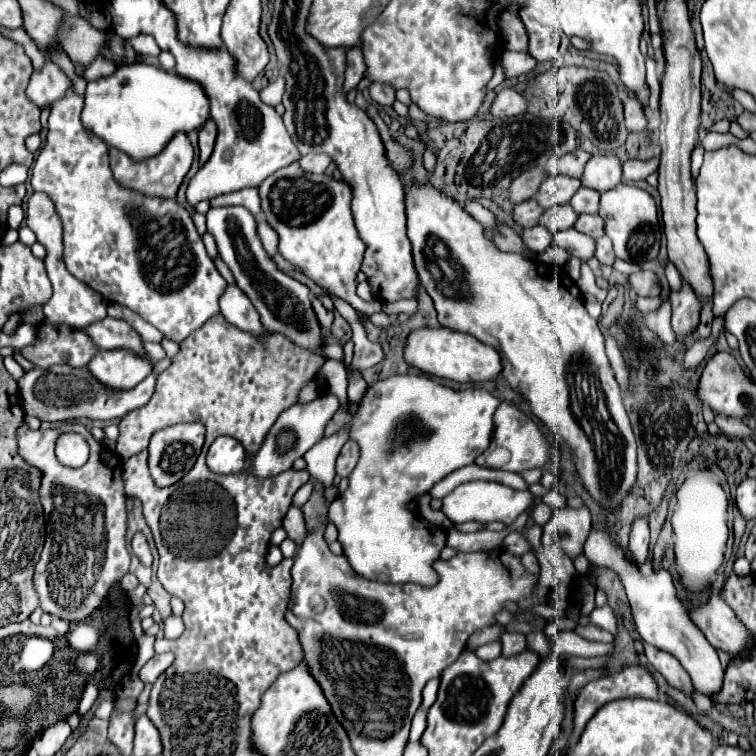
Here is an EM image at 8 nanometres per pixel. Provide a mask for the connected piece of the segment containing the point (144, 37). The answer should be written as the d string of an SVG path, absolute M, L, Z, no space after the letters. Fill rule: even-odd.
M138 34L138 36L130 38L128 44L132 46L132 50L136 54L142 54L142 56L158 56L160 54L160 48L158 48L156 40L148 34Z

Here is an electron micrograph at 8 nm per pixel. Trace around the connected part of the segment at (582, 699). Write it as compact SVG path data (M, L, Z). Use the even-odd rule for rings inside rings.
M634 664L634 666L628 666L616 674L610 674L606 678L600 678L596 682L590 682L588 686L582 688L582 692L578 694L576 702L574 702L574 728L572 728L572 744L578 742L578 738L582 736L588 720L594 716L592 712L602 708L604 704L612 702L612 700L618 700L618 698L634 698L634 696L642 696L642 698L656 698L660 700L664 696L664 692L660 690L654 674L648 670L648 666L644 664Z

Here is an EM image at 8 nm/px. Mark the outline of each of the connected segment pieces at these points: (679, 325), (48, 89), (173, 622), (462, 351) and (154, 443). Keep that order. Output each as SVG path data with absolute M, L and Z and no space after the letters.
M684 284L680 292L670 292L670 304L672 304L672 328L678 334L678 340L684 340L692 332L694 326L698 326L698 314L700 314L700 300L696 298L694 290Z
M46 60L40 70L34 70L26 92L28 92L28 98L36 106L42 108L44 104L52 104L60 96L64 96L68 86L70 86L70 80L62 72L62 68L58 64L54 64L54 62Z
M168 616L166 620L164 620L164 636L169 639L175 639L176 636L180 636L180 632L184 632L184 622L182 622L182 618L178 618L178 616Z
M444 326L414 330L404 346L404 360L426 374L454 380L454 382L484 382L492 380L500 372L500 356L494 348L488 348L472 334L456 332Z
M190 422L190 424L174 424L168 428L162 428L154 432L150 446L148 446L148 466L150 466L150 476L158 488L172 486L184 478L196 464L200 450L204 444L204 426L200 422Z

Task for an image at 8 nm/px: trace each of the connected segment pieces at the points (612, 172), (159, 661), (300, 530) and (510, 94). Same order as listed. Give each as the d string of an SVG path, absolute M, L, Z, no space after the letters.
M612 154L592 156L592 160L588 160L586 164L582 186L594 188L598 192L606 192L616 184L622 184L622 162Z
M164 652L164 654L154 654L144 668L140 670L140 680L142 682L156 682L156 678L174 662L174 652Z
M292 506L284 518L284 524L282 524L288 532L288 538L292 538L296 542L296 546L300 546L304 542L304 536L306 536L306 522L304 522L304 512L302 508L298 506Z
M504 88L498 96L496 96L496 100L494 100L494 104L492 104L492 108L490 108L490 112L494 114L494 116L516 116L516 114L524 114L528 110L528 100L522 96L522 94L518 94L514 88Z

